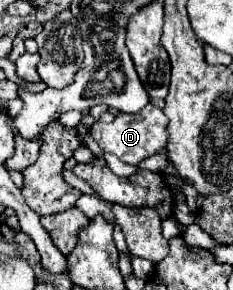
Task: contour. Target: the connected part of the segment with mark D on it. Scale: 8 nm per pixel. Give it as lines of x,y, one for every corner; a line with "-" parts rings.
148,104
148,106
146,106
142,112
138,112
138,114
118,114
118,116
114,118
114,122
110,122
110,124
96,122
96,124
92,126
92,138
98,142
98,146
100,146
104,152
110,152
110,154
118,156
124,164
136,166
136,164
140,164
142,160
146,160
148,156
158,154
160,150
166,148
166,142
168,142
166,124
168,124
168,118
164,116
164,112
162,112
158,106

